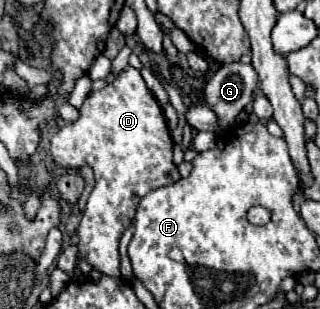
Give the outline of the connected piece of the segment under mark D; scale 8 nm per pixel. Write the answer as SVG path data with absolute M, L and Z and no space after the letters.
M127 66L117 78L101 90L91 90L85 98L83 106L79 108L79 120L65 124L51 140L51 154L59 168L65 170L79 170L81 166L91 166L95 174L95 190L91 192L87 206L83 210L83 218L79 222L79 254L87 260L95 270L107 276L121 276L119 274L119 240L123 232L129 228L131 218L135 216L137 202L151 190L177 182L179 170L173 164L173 138L169 134L167 120L163 110L151 90L145 86L137 68Z

